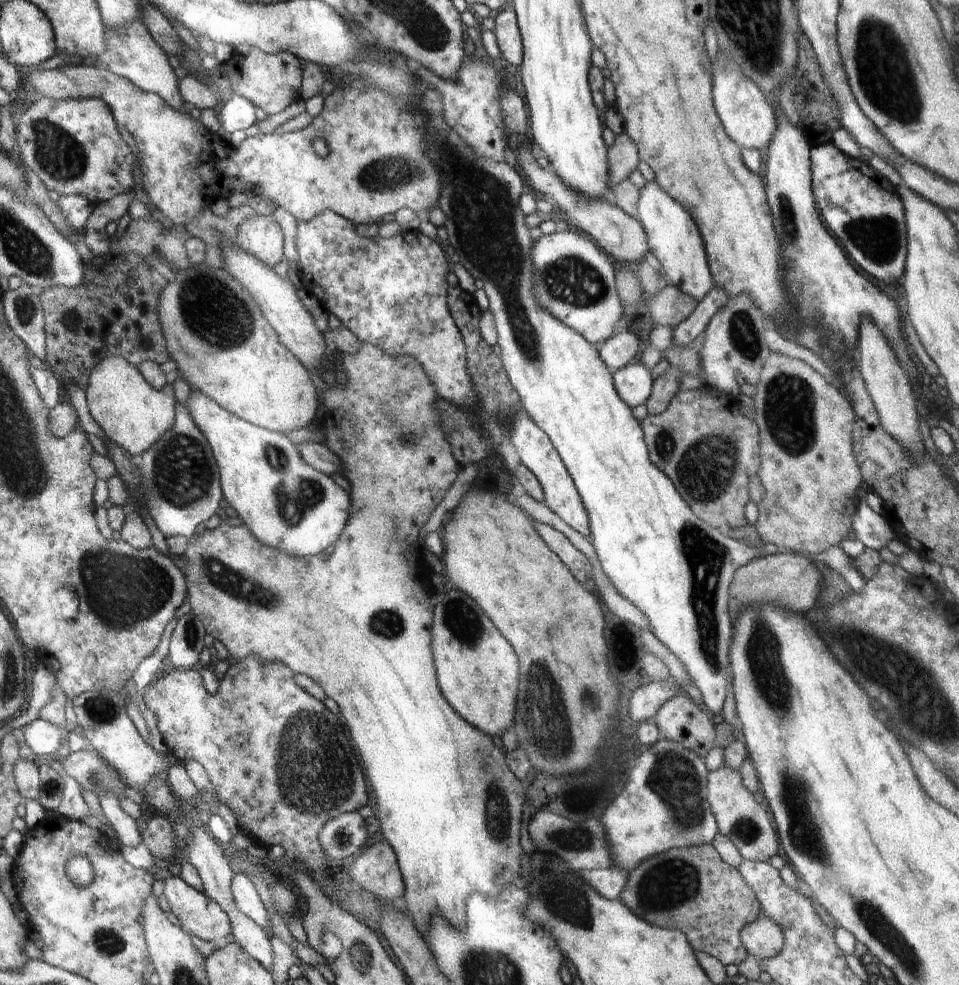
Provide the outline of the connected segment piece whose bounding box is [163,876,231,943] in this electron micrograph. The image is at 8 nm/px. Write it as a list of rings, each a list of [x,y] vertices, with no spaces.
[[[170,876],[164,881],[164,897],[165,907],[180,923],[180,928],[200,940],[222,943],[230,940],[231,922],[225,910],[211,898],[209,899],[202,891],[197,891],[188,885],[180,876]]]

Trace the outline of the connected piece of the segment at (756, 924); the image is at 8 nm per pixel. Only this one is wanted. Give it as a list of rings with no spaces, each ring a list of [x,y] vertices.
[[[764,914],[742,928],[741,939],[749,954],[759,959],[775,957],[784,944],[780,925]]]

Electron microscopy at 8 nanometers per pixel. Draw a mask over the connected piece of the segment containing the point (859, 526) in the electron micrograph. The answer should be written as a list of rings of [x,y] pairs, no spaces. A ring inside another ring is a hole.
[[[861,476],[861,486],[858,487],[857,495],[859,502],[853,514],[854,539],[860,540],[864,546],[880,550],[892,539],[896,539],[894,529],[890,526],[885,516],[874,512],[866,503],[864,486],[866,482]]]

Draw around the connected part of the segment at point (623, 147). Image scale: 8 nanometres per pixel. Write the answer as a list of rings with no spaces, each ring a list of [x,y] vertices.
[[[620,133],[620,136],[616,136],[613,145],[607,148],[607,157],[612,190],[612,186],[618,184],[623,178],[630,176],[631,172],[637,168],[638,152],[636,152],[636,144],[626,134]]]

